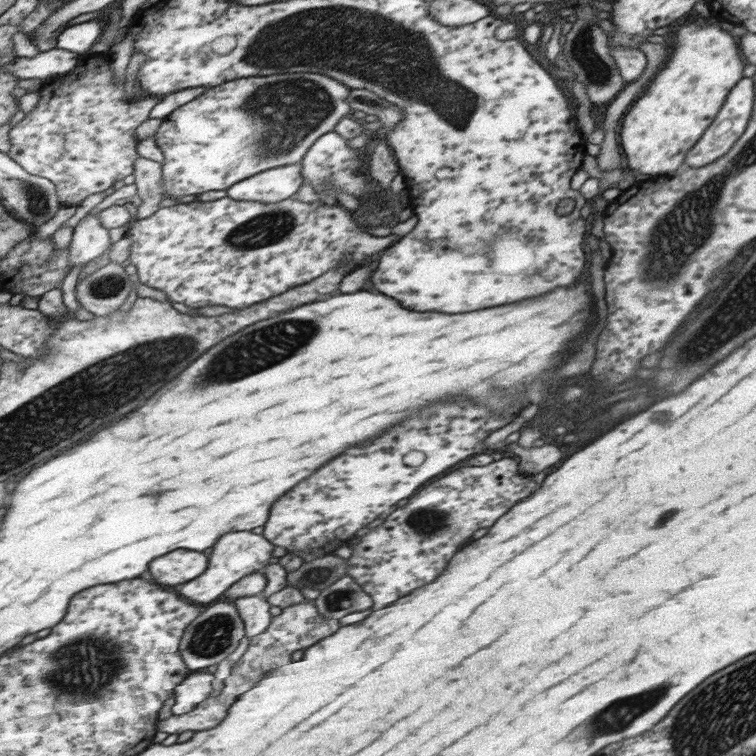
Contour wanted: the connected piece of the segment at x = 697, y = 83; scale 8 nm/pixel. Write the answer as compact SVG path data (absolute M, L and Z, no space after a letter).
M685 24L675 32L675 42L671 46L671 54L663 68L657 72L657 76L649 82L647 90L639 98L639 104L633 102L633 106L627 110L623 118L623 154L628 168L637 174L653 176L665 176L667 172L673 172L683 162L687 150L699 140L699 136L705 132L709 122L715 118L717 110L721 108L729 88L735 82L741 80L743 62L737 52L735 40L723 32L717 24Z

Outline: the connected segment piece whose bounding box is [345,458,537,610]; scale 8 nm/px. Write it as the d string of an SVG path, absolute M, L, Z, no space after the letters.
M511 458L495 460L487 466L465 466L459 470L453 470L445 474L445 478L439 478L437 482L431 482L429 486L423 486L417 490L417 498L413 502L407 502L403 508L397 508L393 514L385 518L383 524L375 526L369 534L361 536L361 540L353 546L353 554L347 558L345 572L360 587L365 594L371 597L371 610L379 610L395 602L397 598L409 594L413 588L419 588L423 584L433 582L441 570L445 568L447 560L457 552L457 546L461 548L471 538L471 532L479 528L491 526L499 516L503 516L515 502L529 496L537 490L537 484L531 476L521 476L517 472L517 464Z

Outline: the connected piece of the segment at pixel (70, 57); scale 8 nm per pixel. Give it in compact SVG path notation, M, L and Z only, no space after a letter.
M61 48L48 52L40 52L33 58L15 58L12 64L3 67L5 72L15 74L17 78L31 80L31 78L59 77L69 74L79 64L81 55Z

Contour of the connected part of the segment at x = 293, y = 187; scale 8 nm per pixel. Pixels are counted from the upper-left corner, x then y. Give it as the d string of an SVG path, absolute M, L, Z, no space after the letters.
M303 161L297 164L272 168L257 174L255 178L247 178L227 190L227 196L237 201L263 202L275 204L294 197L305 182L303 178Z

